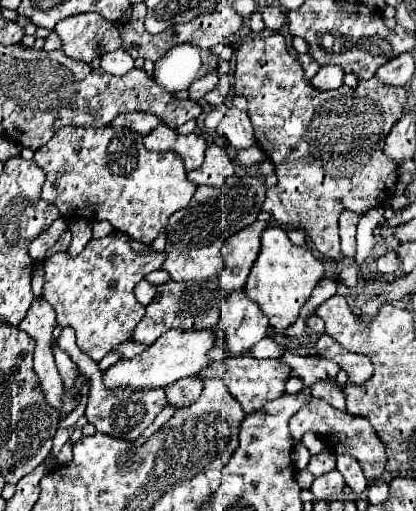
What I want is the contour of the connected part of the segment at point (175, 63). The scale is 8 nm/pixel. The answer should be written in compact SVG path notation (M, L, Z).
M177 45L171 47L159 61L155 61L153 77L155 81L171 91L189 89L189 85L205 75L209 69L219 65L219 57L215 57L209 49L199 49L195 45Z

